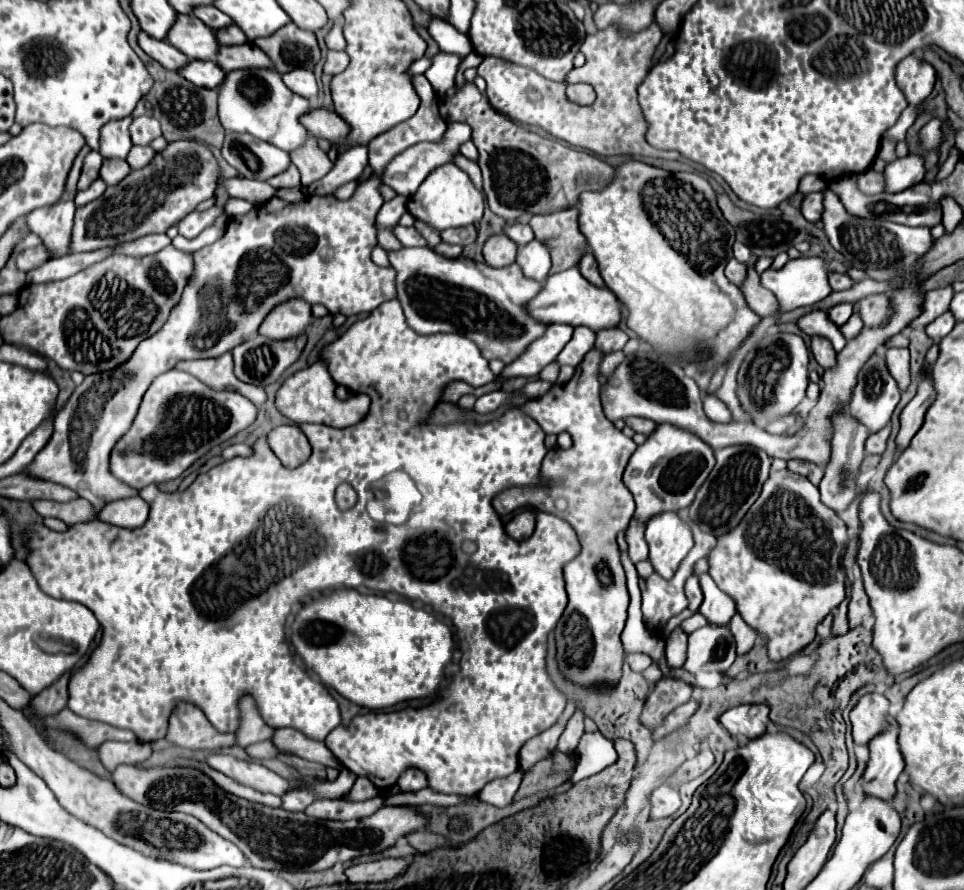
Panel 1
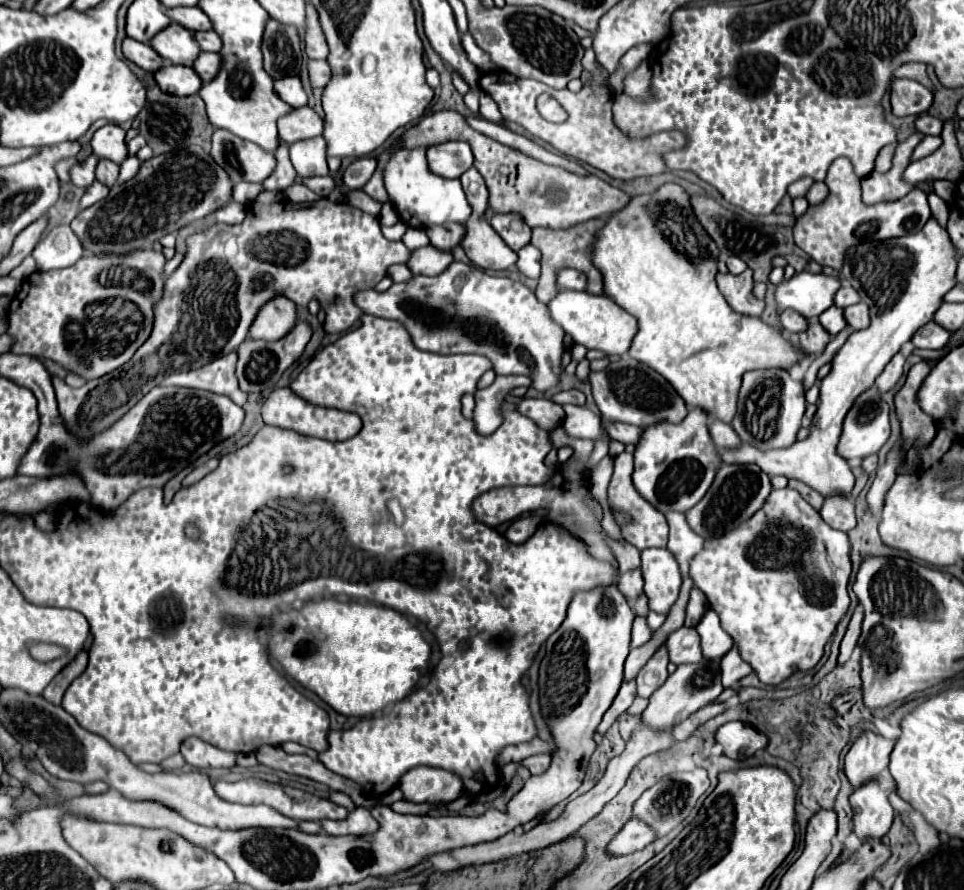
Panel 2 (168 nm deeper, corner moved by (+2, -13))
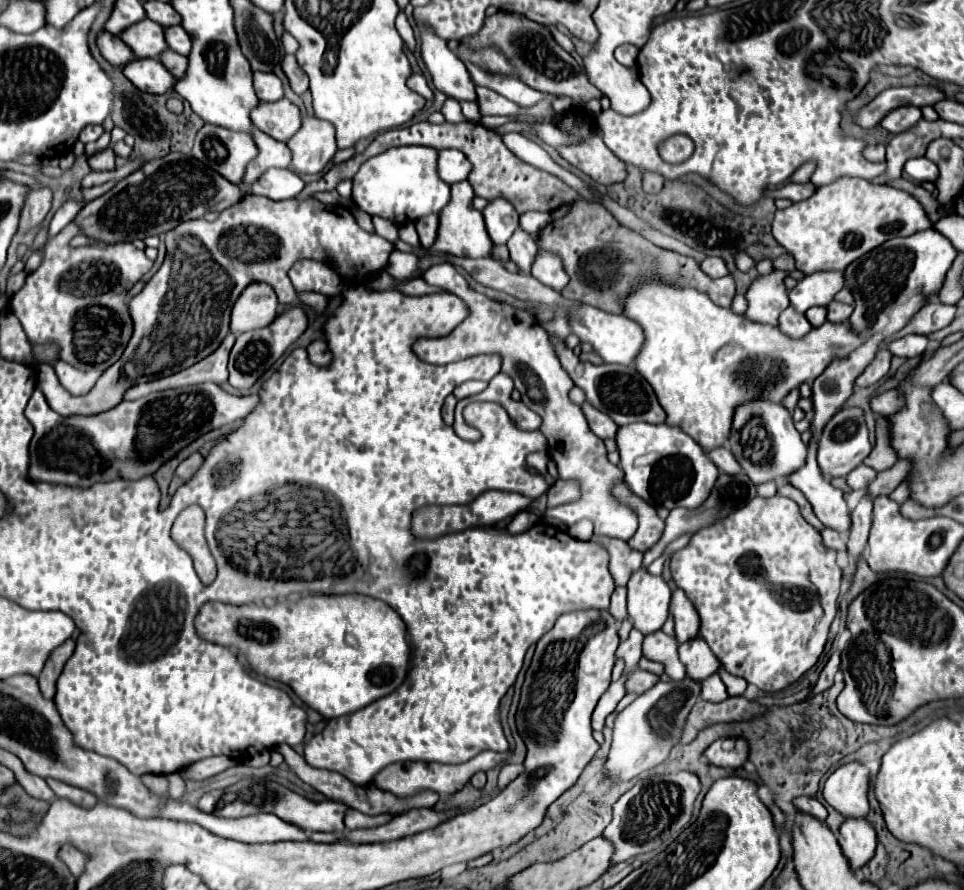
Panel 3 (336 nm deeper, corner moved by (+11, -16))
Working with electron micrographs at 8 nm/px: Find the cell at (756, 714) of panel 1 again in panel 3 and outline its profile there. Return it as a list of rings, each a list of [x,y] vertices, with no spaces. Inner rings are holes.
[[[725,738],[715,740],[707,750],[705,756],[711,764],[723,766],[723,768],[739,768],[749,758],[749,744],[745,738],[731,738],[733,746],[723,746]]]

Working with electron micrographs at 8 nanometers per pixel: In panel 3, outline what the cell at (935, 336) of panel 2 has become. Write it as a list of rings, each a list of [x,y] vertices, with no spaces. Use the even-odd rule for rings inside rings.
[[[907,334],[903,338],[897,338],[893,340],[887,348],[891,350],[891,354],[895,356],[901,356],[901,358],[913,358],[913,356],[921,356],[925,352],[929,344],[929,338],[927,336],[921,336],[921,334]]]

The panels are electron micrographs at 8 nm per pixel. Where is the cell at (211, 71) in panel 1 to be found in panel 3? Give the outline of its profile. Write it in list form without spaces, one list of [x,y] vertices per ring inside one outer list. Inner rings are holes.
[[[137,58],[133,64],[127,64],[123,72],[139,90],[151,94],[165,94],[173,90],[173,84],[177,82],[159,60]]]

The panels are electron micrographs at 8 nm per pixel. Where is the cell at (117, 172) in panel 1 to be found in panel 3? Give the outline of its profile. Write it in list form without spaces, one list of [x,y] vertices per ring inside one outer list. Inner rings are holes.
[[[105,150],[105,152],[97,152],[89,158],[89,166],[95,172],[103,172],[103,170],[115,170],[115,154],[113,150]]]

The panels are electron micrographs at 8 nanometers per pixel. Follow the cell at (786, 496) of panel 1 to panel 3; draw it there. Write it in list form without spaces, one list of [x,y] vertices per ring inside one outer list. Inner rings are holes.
[[[757,496],[755,500],[751,500],[749,504],[745,504],[745,508],[739,508],[737,512],[733,512],[733,516],[727,516],[725,520],[719,520],[717,524],[713,524],[713,528],[705,528],[697,534],[691,536],[691,542],[675,552],[671,556],[671,574],[675,584],[685,590],[685,594],[693,600],[699,616],[701,616],[701,628],[699,634],[705,638],[705,642],[709,644],[709,648],[713,650],[713,654],[721,660],[721,664],[725,666],[725,670],[729,674],[741,676],[745,678],[749,684],[755,684],[759,690],[763,692],[779,692],[785,686],[793,684],[795,680],[799,680],[811,666],[815,666],[815,662],[819,660],[823,646],[827,642],[827,634],[829,634],[829,626],[837,614],[837,596],[839,596],[839,582],[841,582],[841,568],[835,562],[837,552],[833,548],[827,548],[821,540],[821,534],[805,522],[805,518],[799,512],[799,506],[785,496],[771,496],[771,498],[761,498]]]

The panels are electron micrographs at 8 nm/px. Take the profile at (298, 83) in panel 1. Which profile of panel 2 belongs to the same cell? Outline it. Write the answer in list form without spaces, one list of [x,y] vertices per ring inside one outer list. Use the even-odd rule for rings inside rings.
[[[284,77],[282,81],[274,81],[274,93],[294,109],[306,105],[306,93],[298,77]]]

